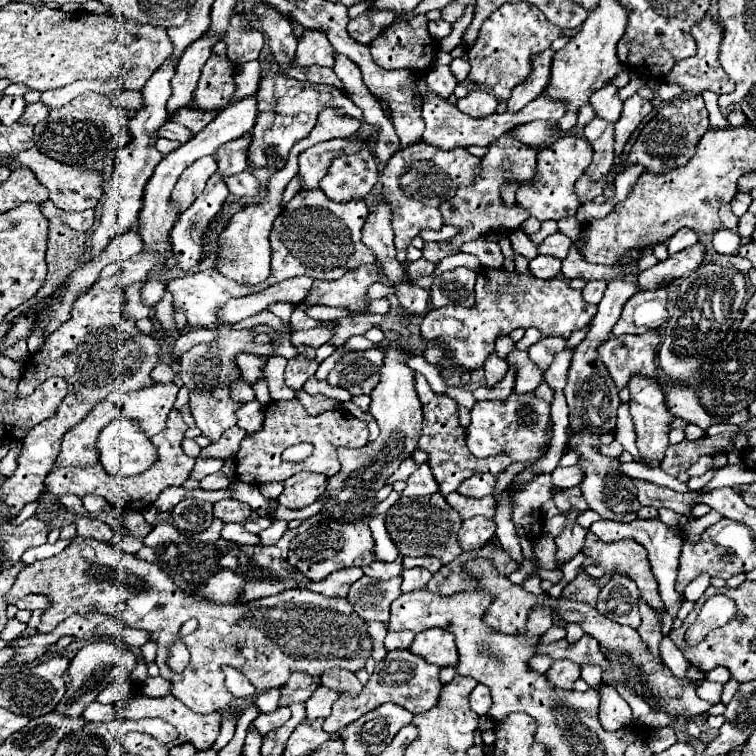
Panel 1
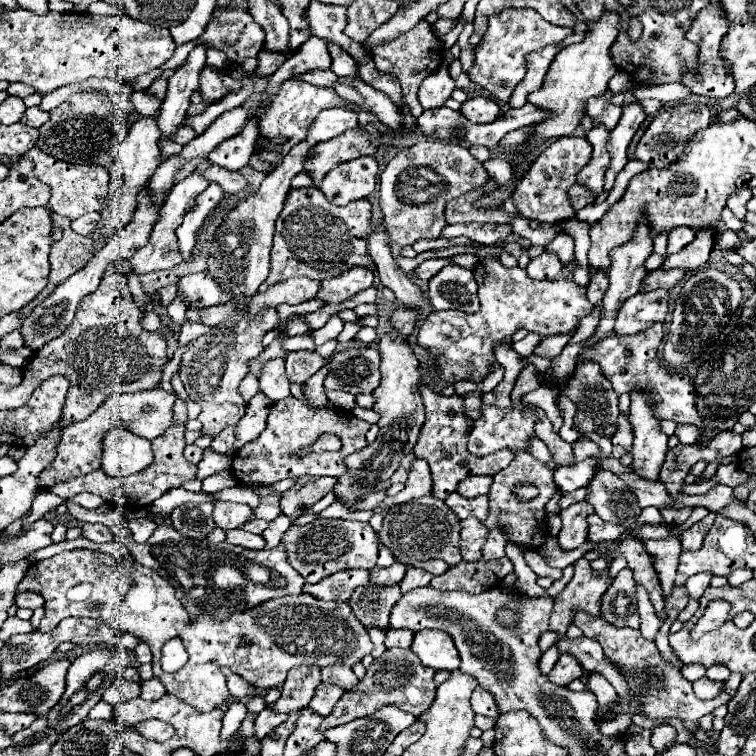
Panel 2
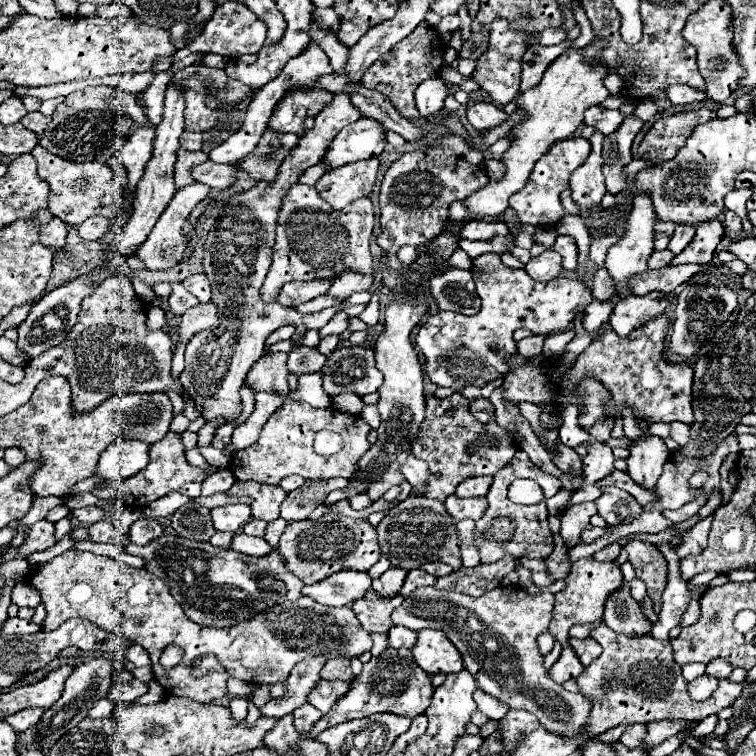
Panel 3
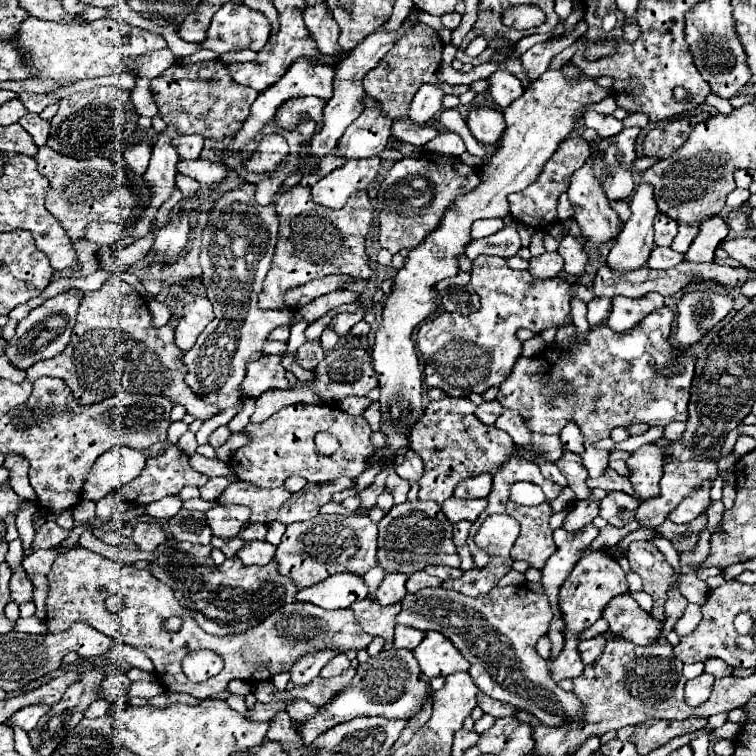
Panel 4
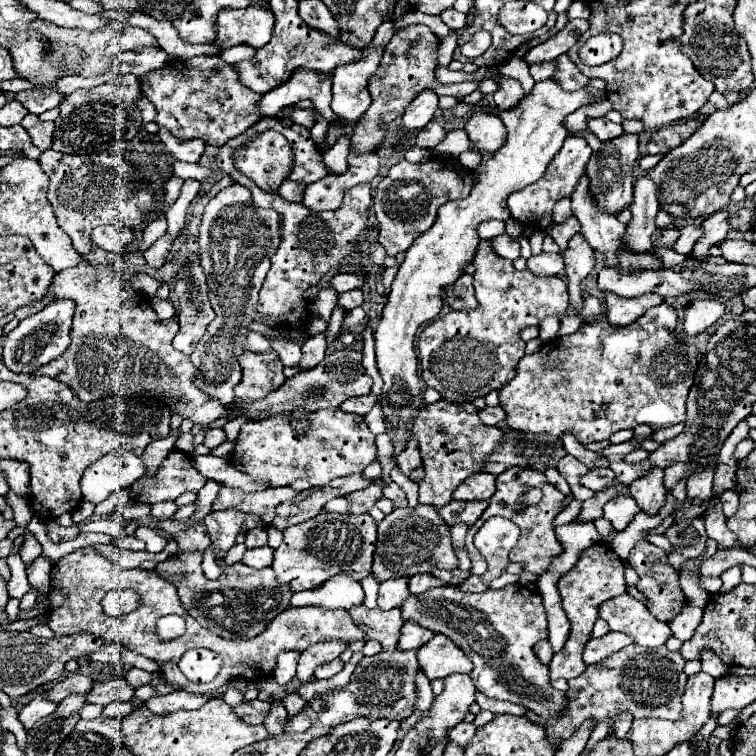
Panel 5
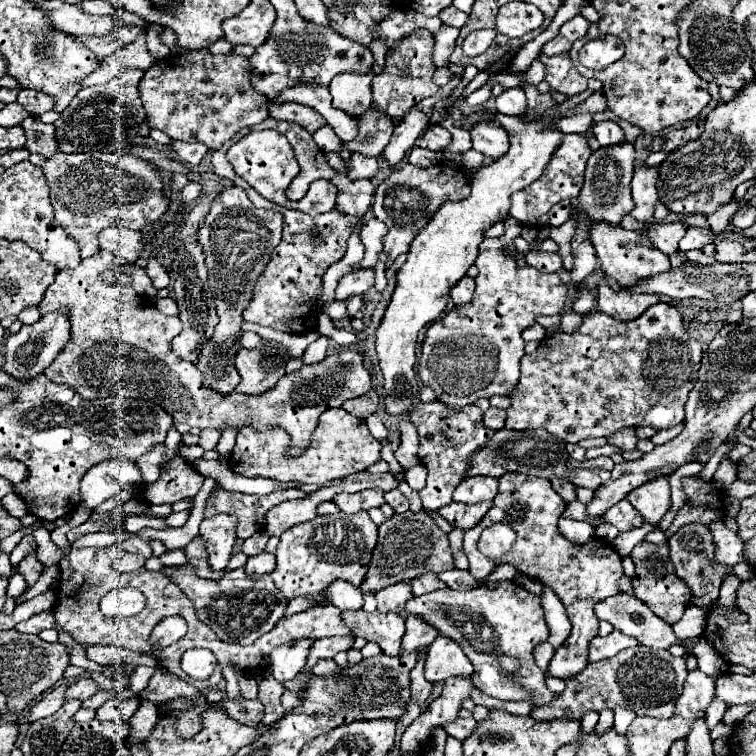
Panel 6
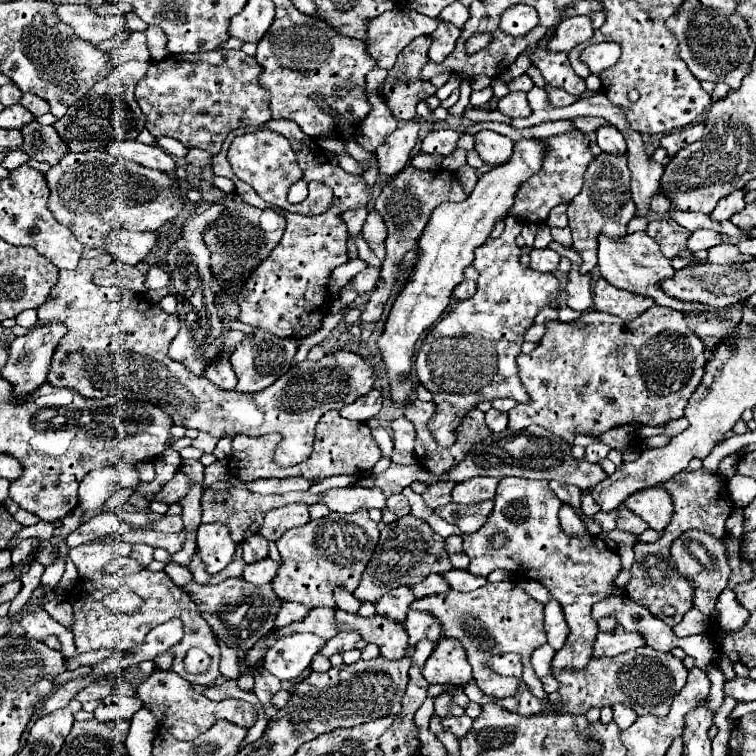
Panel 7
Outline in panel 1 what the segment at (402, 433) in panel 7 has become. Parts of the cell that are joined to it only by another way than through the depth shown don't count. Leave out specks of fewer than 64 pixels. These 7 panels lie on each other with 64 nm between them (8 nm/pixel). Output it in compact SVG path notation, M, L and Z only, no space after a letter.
M422 464L410 478L408 486L402 490L402 496L424 496L424 494L434 494L438 492L438 484L432 476L432 470L428 464Z

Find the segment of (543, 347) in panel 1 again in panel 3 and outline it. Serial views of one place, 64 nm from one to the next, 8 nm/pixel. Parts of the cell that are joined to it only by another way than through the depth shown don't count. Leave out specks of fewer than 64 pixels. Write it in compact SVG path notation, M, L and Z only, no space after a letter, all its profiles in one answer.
M574 330L558 332L558 334L552 334L552 336L546 336L542 354L544 354L544 356L560 356L560 354L564 352L564 346L566 346L572 338L574 338Z

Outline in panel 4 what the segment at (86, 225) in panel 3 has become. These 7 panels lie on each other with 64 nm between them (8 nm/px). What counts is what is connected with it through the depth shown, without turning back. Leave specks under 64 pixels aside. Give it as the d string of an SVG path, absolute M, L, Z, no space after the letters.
M90 222L86 226L84 238L102 246L114 246L120 240L122 226L116 222Z

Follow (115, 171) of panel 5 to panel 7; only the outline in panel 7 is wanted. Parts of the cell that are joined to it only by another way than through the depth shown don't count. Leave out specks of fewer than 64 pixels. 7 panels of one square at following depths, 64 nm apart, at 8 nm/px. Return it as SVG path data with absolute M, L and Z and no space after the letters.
M104 150L80 152L80 154L68 152L60 160L60 164L50 166L50 170L46 172L46 182L50 188L48 208L52 210L56 220L62 226L70 228L70 232L76 236L76 240L82 242L82 246L84 246L82 258L94 258L94 256L100 256L106 252L106 248L104 248L106 232L110 232L110 230L136 230L136 232L156 230L166 220L174 218L182 210L182 204L184 204L182 198L178 196L178 186L176 186L174 176L164 174L160 170L146 168L136 162L116 160L112 154L108 154Z

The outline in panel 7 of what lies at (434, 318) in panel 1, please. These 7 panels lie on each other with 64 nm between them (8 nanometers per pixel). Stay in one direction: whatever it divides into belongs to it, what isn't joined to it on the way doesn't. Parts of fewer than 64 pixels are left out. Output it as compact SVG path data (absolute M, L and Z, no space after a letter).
M508 216L504 222L506 228L500 238L488 238L482 246L476 248L474 268L480 272L476 294L464 302L456 302L454 308L450 308L450 312L428 330L416 356L416 376L422 386L434 394L434 402L438 408L434 418L428 422L428 428L432 430L436 442L442 446L454 444L458 422L478 402L492 402L494 398L514 398L516 402L528 402L528 394L516 376L516 358L524 342L524 332L532 326L534 316L560 296L560 282L554 274L542 274L532 270L530 266L520 264L522 250L514 242L522 230L520 220Z

